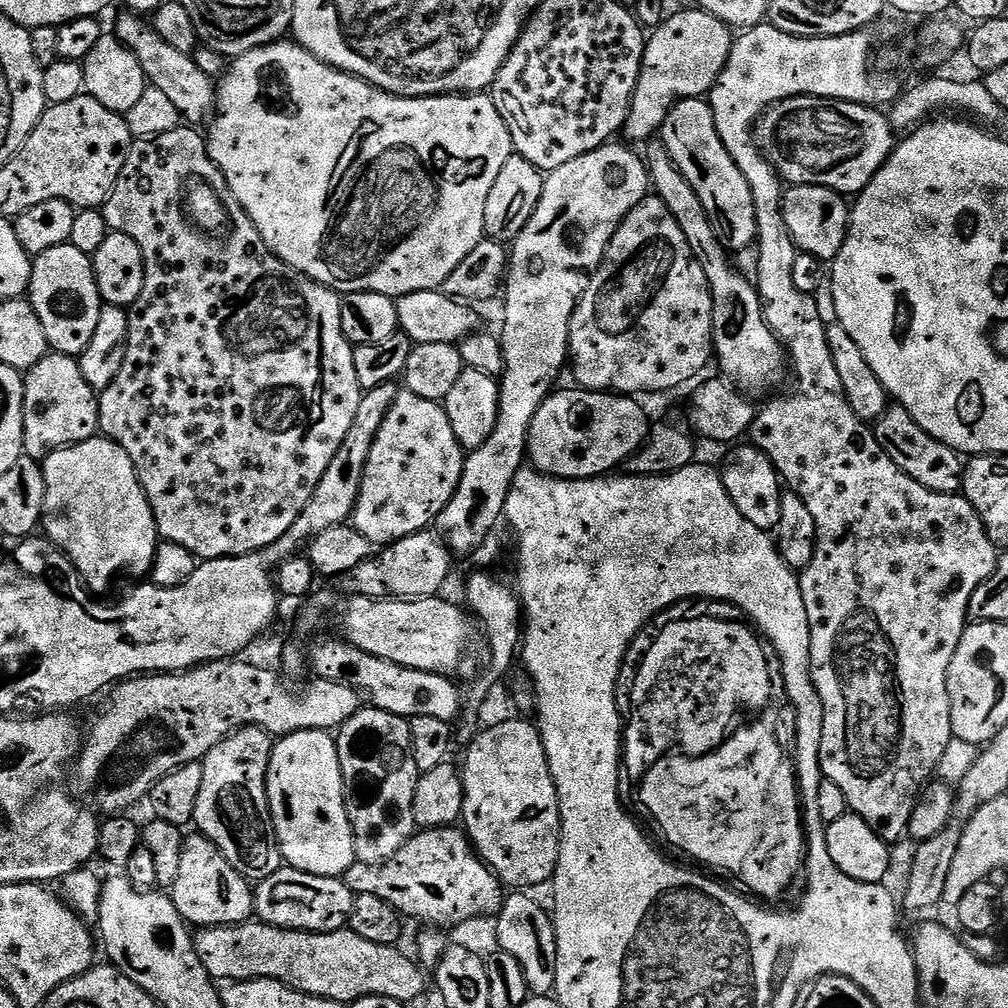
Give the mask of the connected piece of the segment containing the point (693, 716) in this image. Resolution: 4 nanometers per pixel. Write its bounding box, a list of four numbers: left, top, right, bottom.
[622,618,774,753]

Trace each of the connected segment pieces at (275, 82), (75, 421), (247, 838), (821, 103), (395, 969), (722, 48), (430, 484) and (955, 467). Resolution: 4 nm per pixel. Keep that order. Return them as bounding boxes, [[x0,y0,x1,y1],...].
[[207,38,514,298],[24,352,100,462],[194,728,282,882],[754,96,898,198],[195,922,425,1006],[622,11,733,141],[350,390,465,546],[874,406,965,493]]

